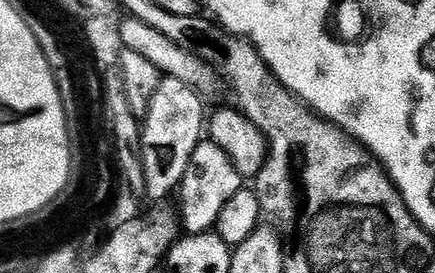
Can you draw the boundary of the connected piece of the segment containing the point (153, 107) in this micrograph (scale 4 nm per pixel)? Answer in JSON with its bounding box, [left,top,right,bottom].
[141,76,206,200]

